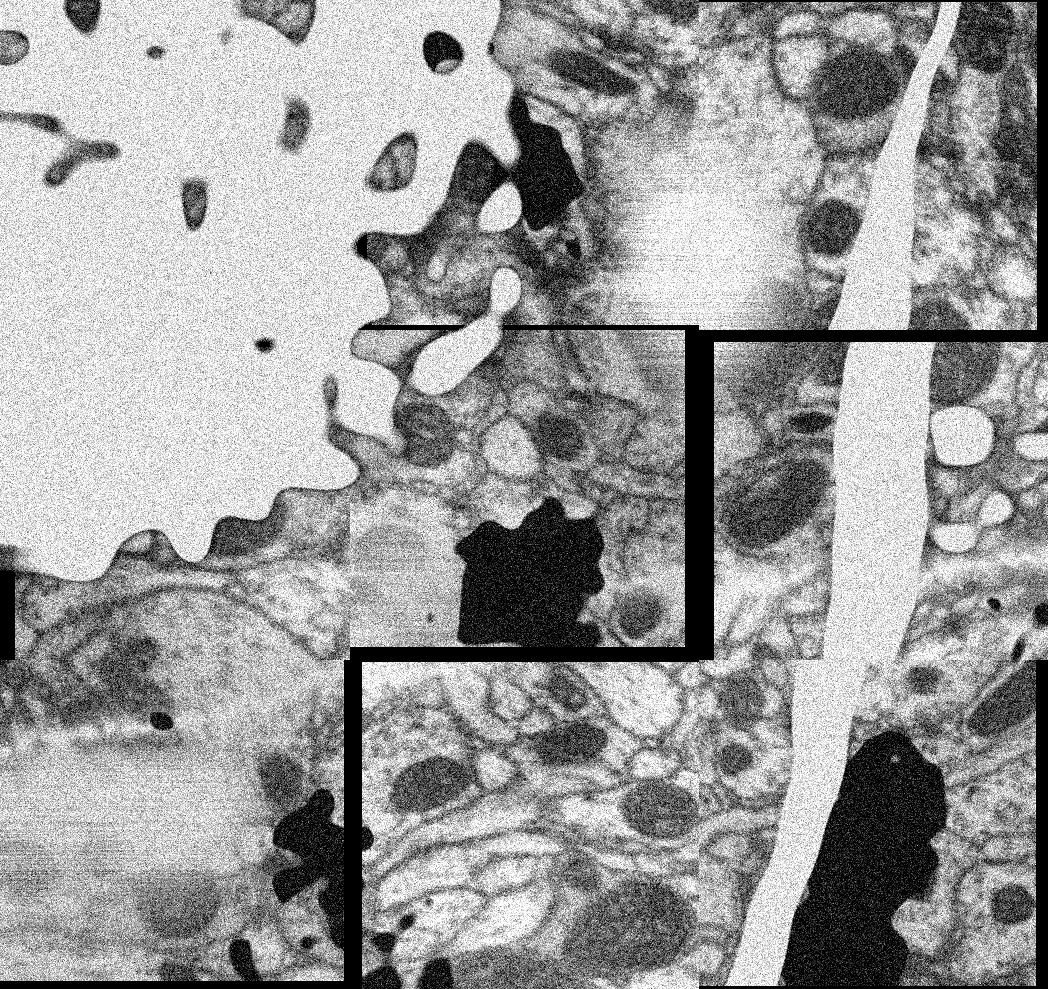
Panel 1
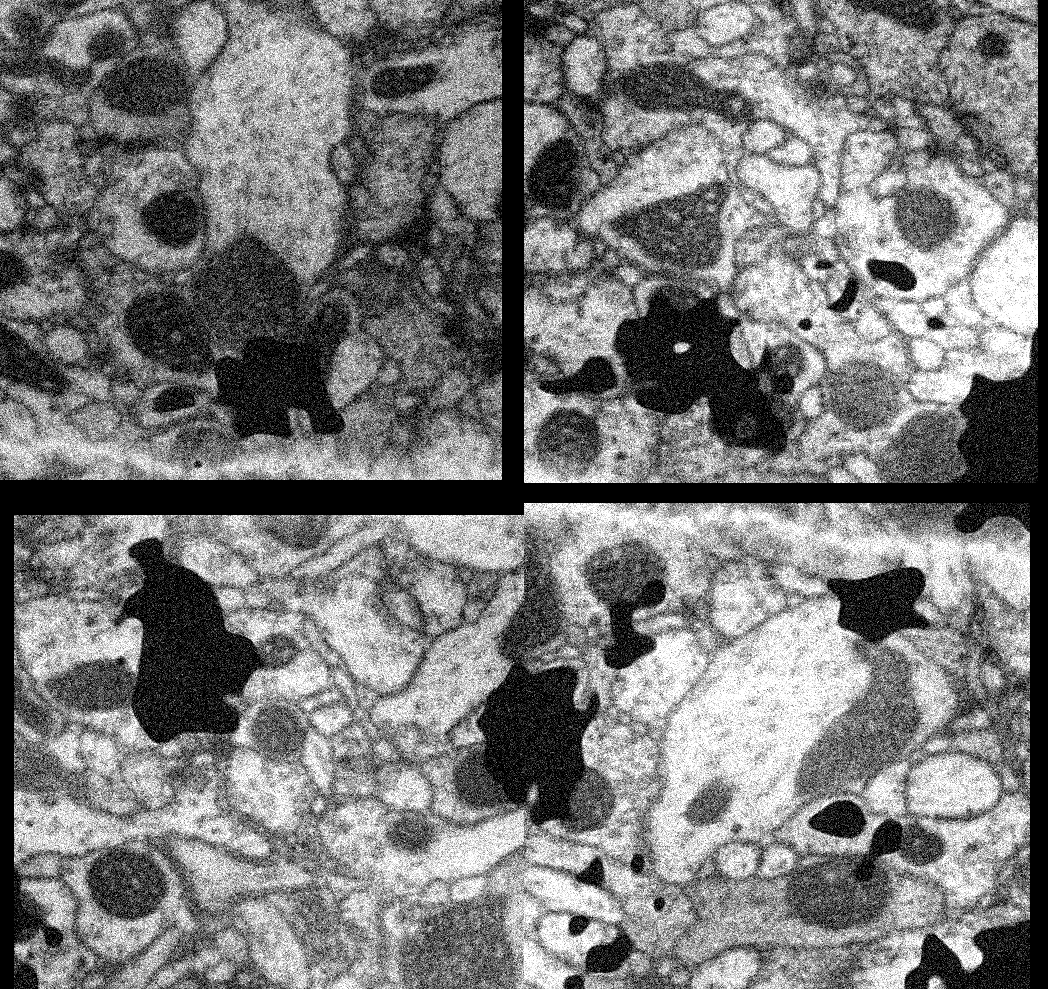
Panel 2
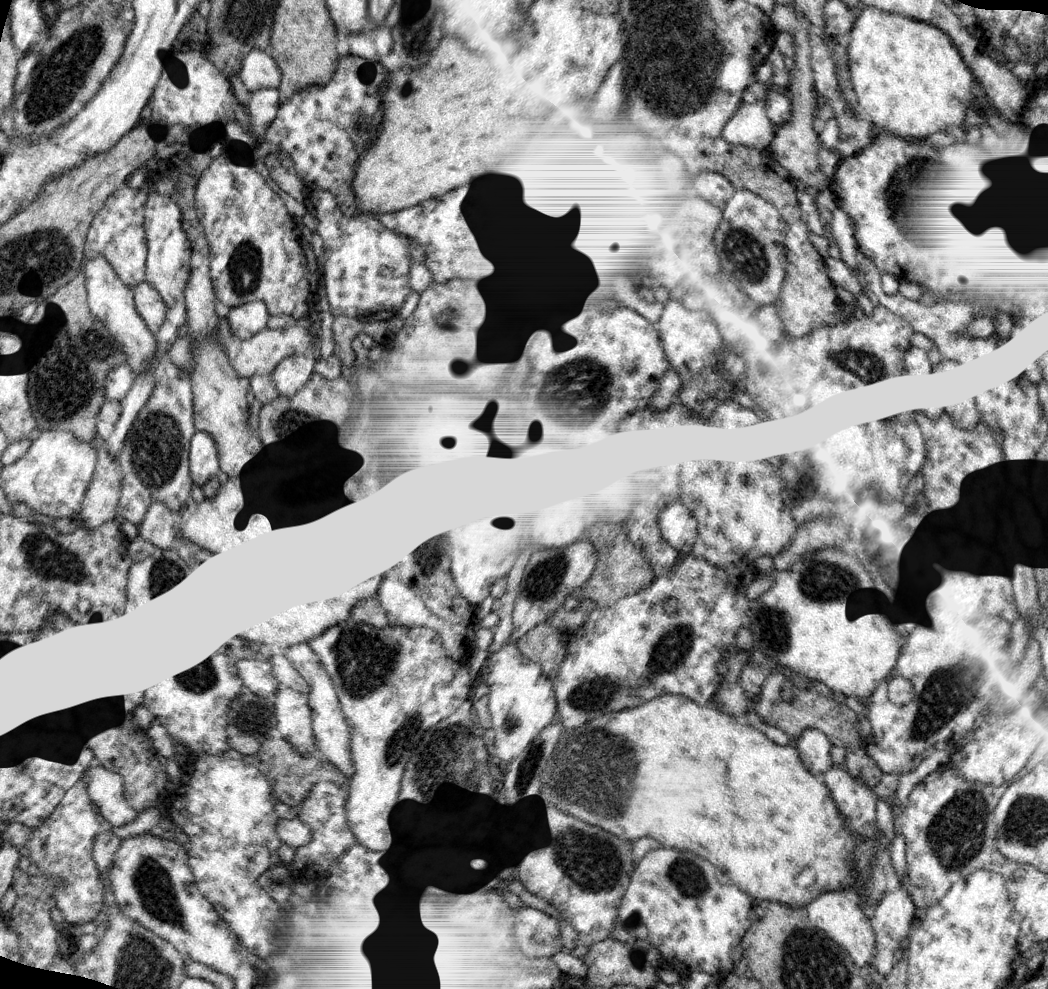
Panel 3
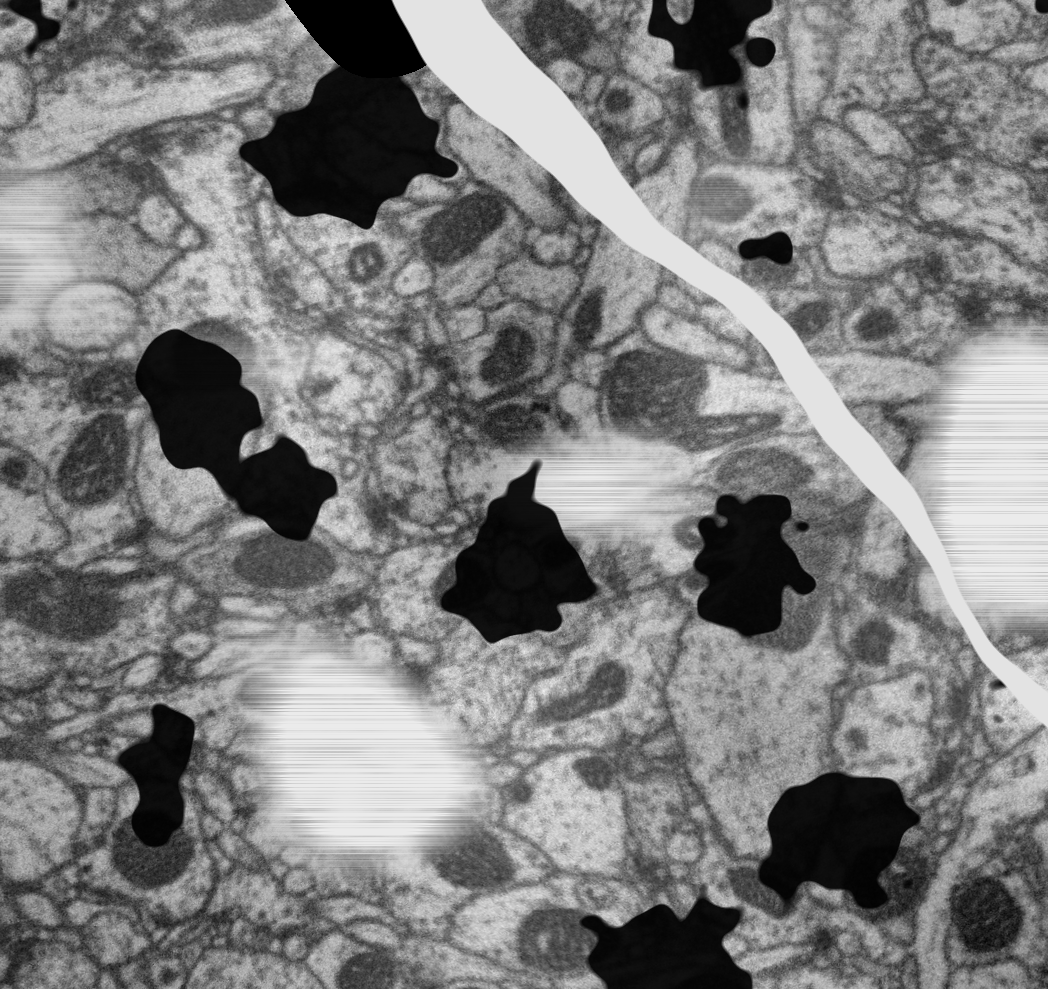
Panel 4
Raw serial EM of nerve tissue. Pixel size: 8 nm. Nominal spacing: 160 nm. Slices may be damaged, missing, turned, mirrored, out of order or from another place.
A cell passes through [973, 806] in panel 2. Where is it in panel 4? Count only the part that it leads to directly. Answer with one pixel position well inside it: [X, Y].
[94, 315]

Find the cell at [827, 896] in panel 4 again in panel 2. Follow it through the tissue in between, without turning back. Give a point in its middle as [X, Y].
[201, 31]

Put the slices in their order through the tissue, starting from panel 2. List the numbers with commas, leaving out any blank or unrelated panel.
2, 1, 3, 4

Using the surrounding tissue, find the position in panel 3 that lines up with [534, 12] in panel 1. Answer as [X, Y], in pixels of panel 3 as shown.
[985, 697]

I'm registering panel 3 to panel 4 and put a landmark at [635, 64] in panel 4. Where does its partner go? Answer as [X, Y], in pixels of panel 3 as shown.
[80, 459]

